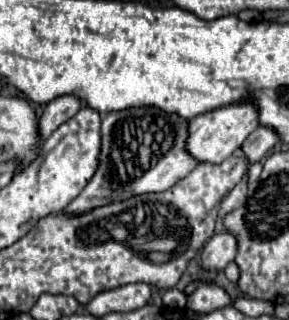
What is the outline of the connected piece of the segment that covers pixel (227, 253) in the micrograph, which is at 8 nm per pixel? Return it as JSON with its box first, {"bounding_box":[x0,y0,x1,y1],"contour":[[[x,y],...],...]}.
{"bounding_box":[201,232,237,270],"contour":[[[231,232],[213,234],[203,252],[201,252],[201,266],[207,270],[223,270],[237,254],[237,238]]]}

